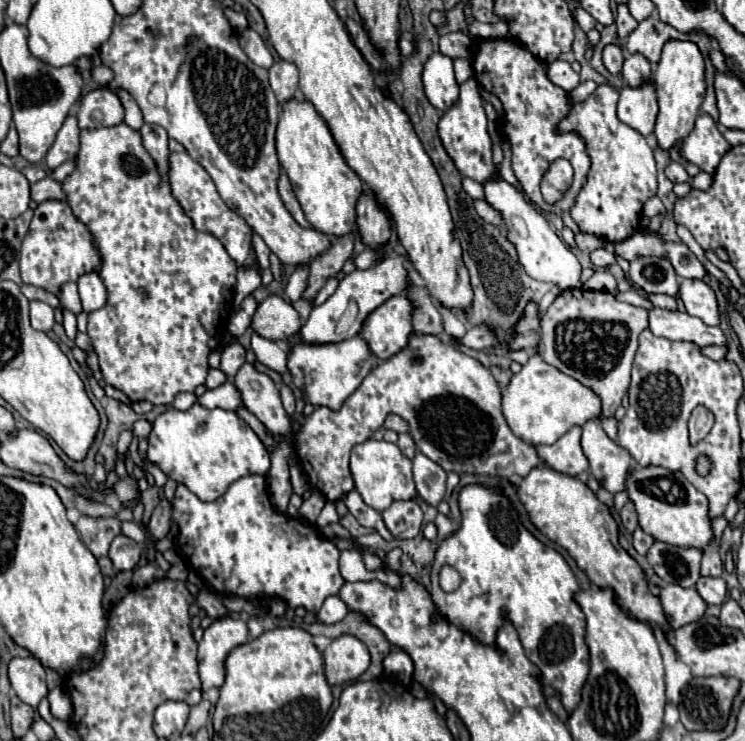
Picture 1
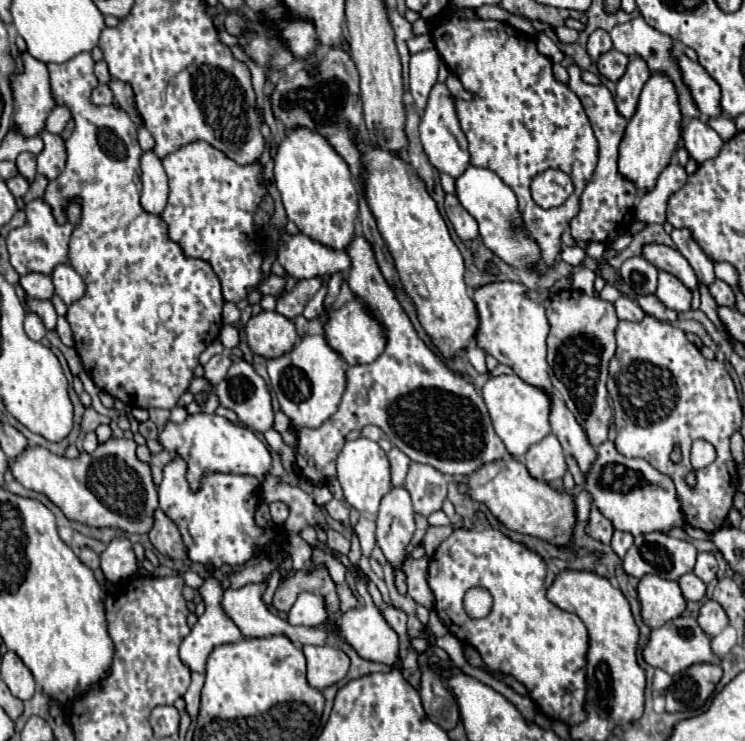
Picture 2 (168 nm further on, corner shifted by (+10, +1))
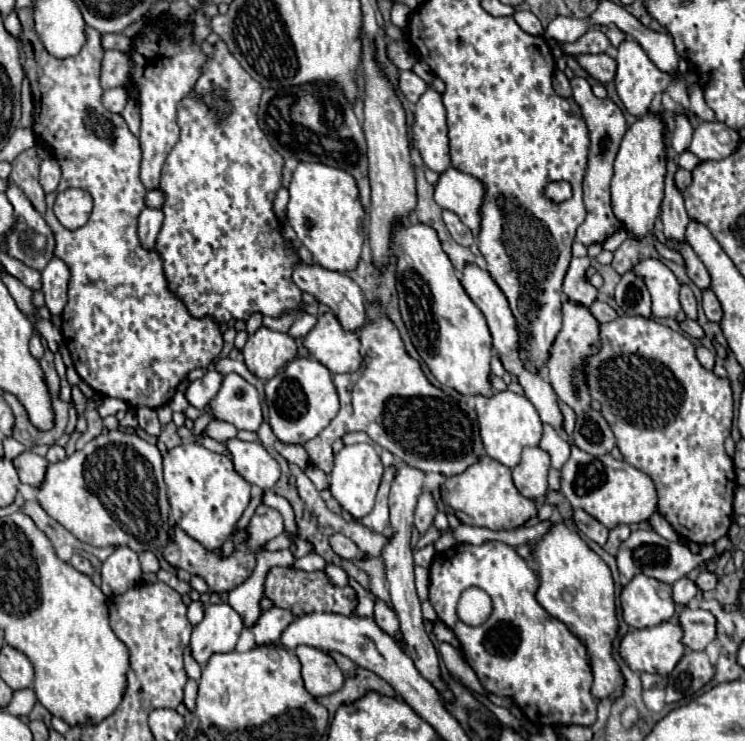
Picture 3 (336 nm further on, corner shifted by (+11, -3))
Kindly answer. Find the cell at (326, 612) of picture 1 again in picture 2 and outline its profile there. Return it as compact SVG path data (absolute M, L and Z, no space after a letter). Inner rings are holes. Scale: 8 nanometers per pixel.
M303 591L297 597L297 603L289 611L289 623L291 625L305 625L305 627L319 627L329 619L327 603L321 595Z

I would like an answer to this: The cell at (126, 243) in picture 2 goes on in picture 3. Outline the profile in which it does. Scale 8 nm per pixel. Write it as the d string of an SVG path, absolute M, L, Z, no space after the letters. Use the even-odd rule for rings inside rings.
M24 7L18 9L18 19L22 25L20 33L20 51L24 53L24 71L30 81L32 97L34 97L34 135L36 145L42 149L50 149L52 157L60 163L62 169L62 181L54 193L46 195L48 211L44 215L44 221L54 233L56 249L54 255L60 257L68 269L70 269L70 283L68 283L68 303L62 311L62 335L64 343L72 355L74 367L78 375L100 395L104 397L116 397L126 401L128 405L140 409L140 407L152 407L158 409L166 405L172 395L176 393L178 383L186 377L192 369L206 369L222 351L222 333L218 329L218 323L210 317L194 319L186 305L170 293L168 283L164 281L162 261L156 251L148 253L140 249L138 241L138 215L142 211L144 193L146 187L140 181L140 143L130 133L128 125L120 115L108 113L102 105L102 93L100 87L100 67L102 67L102 33L88 27L86 43L80 49L78 55L56 59L52 57L38 33L34 31L34 9ZM78 187L92 195L94 209L90 213L90 219L84 227L78 227L74 231L60 225L56 219L52 205L58 197L58 193Z

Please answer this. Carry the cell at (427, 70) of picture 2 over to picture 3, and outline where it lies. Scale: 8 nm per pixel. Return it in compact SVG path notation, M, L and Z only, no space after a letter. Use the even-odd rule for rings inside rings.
M400 71L398 87L410 103L416 103L420 99L420 95L426 91L426 83L412 71Z

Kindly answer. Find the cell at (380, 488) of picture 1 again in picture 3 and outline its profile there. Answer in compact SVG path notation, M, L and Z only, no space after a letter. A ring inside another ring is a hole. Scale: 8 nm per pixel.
M370 443L344 445L340 449L340 453L336 453L336 457L334 457L334 469L330 473L328 489L330 489L332 497L342 505L344 511L348 511L356 519L360 519L372 511L374 497L376 497L376 491L378 491L378 485L382 479L382 471L384 471L384 467L380 465L380 457Z

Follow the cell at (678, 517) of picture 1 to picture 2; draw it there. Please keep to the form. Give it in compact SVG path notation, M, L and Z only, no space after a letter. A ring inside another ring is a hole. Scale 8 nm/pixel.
M605 441L597 447L597 461L585 479L585 489L591 493L593 507L597 507L615 529L627 531L633 537L653 531L667 533L685 523L683 507L671 477L653 469L645 459L623 457L613 441Z

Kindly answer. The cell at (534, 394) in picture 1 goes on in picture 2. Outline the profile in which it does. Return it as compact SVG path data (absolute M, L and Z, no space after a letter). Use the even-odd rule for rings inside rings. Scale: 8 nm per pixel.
M519 375L491 377L483 387L483 399L487 403L495 433L501 437L513 457L523 457L531 445L551 433L551 397L543 389L525 383Z

